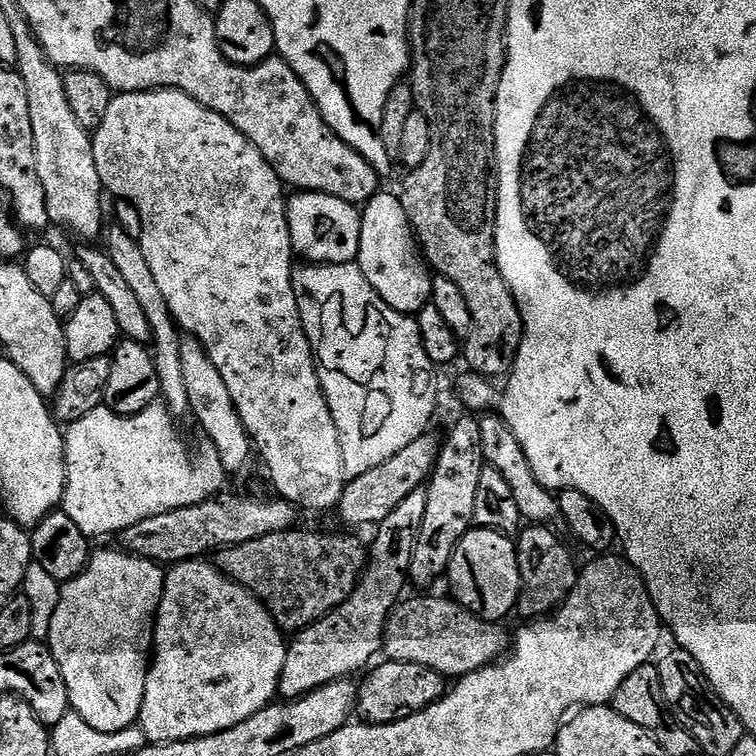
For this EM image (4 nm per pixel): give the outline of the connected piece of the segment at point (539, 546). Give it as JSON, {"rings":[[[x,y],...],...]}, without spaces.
{"rings":[[[543,524],[525,527],[516,540],[516,553],[520,567],[520,598],[518,612],[524,618],[543,618],[556,611],[576,585],[578,563],[572,552],[560,541],[556,532]]]}

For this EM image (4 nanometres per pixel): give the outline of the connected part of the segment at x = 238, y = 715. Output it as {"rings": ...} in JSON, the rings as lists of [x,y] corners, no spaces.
{"rings":[[[198,559],[171,565],[164,578],[164,593],[156,611],[156,629],[152,631],[152,655],[146,674],[146,690],[142,694],[142,710],[138,721],[143,739],[150,744],[178,742],[206,734],[218,734],[222,730],[230,730],[230,726],[238,726],[238,722],[246,722],[246,718],[250,718],[250,714],[258,714],[258,710],[262,710],[267,704],[271,704],[277,699],[280,691],[280,675],[282,674],[282,666],[286,662],[287,653],[288,644],[285,633],[276,624],[272,613],[247,588],[242,587],[241,584],[236,584],[228,576],[222,575],[215,563]]]}

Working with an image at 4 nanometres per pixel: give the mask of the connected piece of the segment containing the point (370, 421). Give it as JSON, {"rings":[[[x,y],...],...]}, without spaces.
{"rings":[[[311,262],[303,265],[305,268],[297,267],[292,273],[292,285],[298,302],[298,314],[302,318],[302,326],[308,341],[312,347],[312,354],[316,362],[316,373],[320,379],[320,385],[324,391],[326,402],[330,406],[330,414],[334,418],[334,426],[338,426],[338,438],[342,446],[342,462],[344,463],[344,475],[351,478],[358,474],[366,474],[366,470],[374,470],[374,466],[382,466],[386,458],[394,458],[410,442],[414,442],[429,431],[428,423],[436,412],[436,376],[434,366],[430,358],[426,358],[426,350],[422,350],[422,334],[416,325],[416,316],[405,314],[394,310],[379,294],[366,282],[366,274],[362,274],[360,265],[351,264],[313,264]]]}

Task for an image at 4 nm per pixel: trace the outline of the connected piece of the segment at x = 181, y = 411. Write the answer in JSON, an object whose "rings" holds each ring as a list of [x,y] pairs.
{"rings":[[[113,223],[108,232],[108,245],[106,251],[110,262],[122,273],[123,280],[130,285],[130,290],[138,298],[138,306],[142,306],[142,314],[146,314],[146,322],[150,322],[152,338],[150,351],[154,358],[154,366],[158,370],[158,382],[160,383],[160,395],[173,417],[187,417],[188,399],[186,398],[186,382],[182,379],[182,339],[181,329],[175,318],[170,314],[170,306],[166,306],[166,298],[162,298],[162,290],[154,274],[150,271],[150,265],[146,263],[146,254],[142,254],[140,242],[131,232],[127,232],[120,224]]]}

